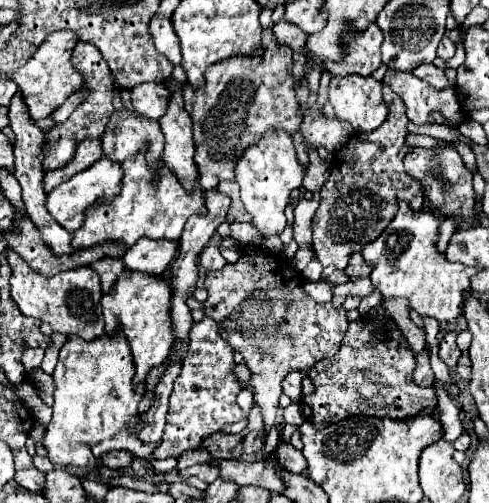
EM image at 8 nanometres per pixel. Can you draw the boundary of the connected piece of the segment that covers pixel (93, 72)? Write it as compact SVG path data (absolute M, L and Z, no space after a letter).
M77 42L73 56L71 56L73 66L81 72L83 76L83 86L87 90L87 102L81 102L75 112L67 118L67 122L45 130L45 144L43 144L43 170L57 170L63 168L67 162L71 162L71 158L75 156L75 148L79 146L79 142L83 140L95 140L103 136L103 130L111 118L113 104L111 104L111 92L113 92L113 74L111 70L107 70L107 62L103 62L103 56L99 54L99 50L95 50L95 46L87 44L87 42Z

